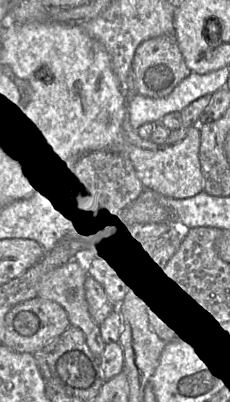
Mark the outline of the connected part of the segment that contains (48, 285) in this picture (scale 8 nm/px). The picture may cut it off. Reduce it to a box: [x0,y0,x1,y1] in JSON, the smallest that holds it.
[38,259,106,360]

